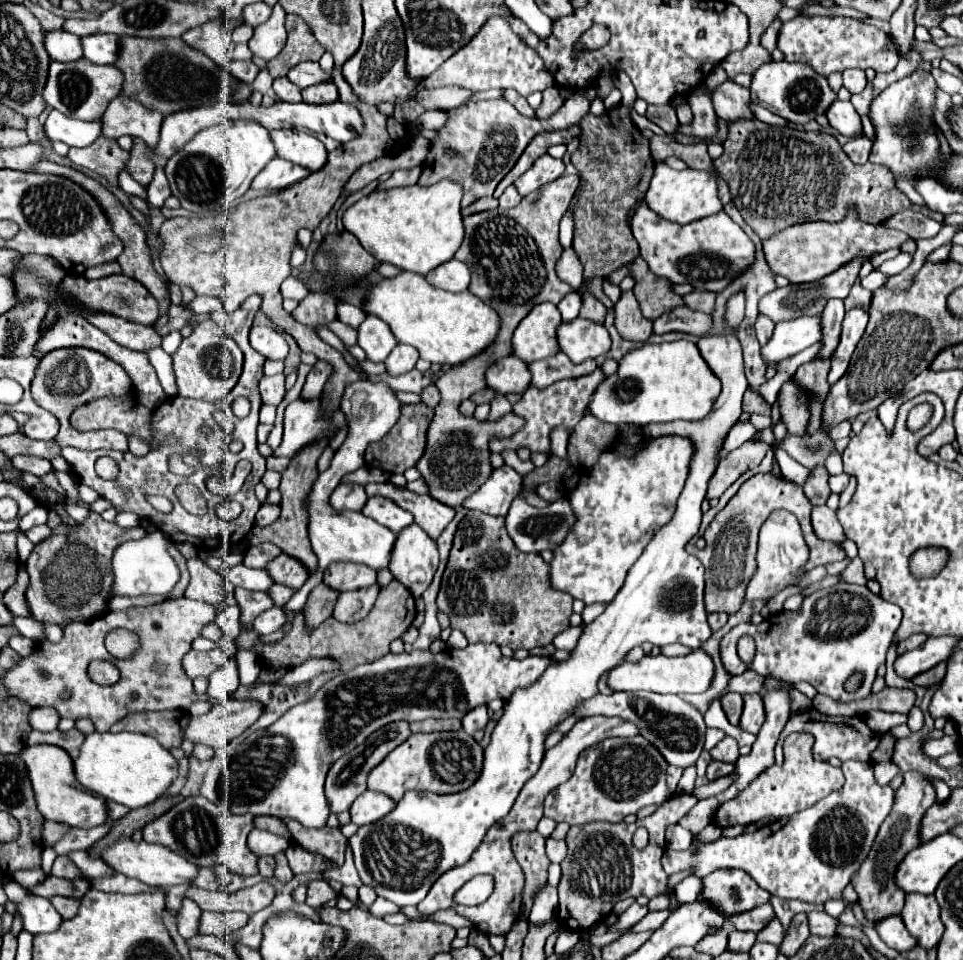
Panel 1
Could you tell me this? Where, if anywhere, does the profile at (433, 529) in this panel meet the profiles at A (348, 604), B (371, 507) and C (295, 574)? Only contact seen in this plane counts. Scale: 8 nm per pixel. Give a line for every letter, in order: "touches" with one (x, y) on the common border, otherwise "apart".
A: apart
B: touches (395, 504)
C: apart

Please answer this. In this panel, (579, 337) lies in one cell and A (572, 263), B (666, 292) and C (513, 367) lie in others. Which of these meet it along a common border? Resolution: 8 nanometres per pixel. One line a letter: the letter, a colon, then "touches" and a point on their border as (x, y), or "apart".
A: apart
B: apart
C: apart

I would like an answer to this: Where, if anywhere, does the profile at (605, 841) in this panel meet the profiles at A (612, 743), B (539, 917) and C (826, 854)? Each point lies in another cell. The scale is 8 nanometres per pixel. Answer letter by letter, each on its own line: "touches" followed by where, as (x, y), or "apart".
A: touches (597, 821)
B: touches (558, 903)
C: touches (661, 863)

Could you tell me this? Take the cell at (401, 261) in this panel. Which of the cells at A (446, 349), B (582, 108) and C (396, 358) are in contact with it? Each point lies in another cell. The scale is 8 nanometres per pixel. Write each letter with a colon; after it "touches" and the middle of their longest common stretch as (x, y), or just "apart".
A: touches (414, 272)
B: touches (451, 180)
C: apart

